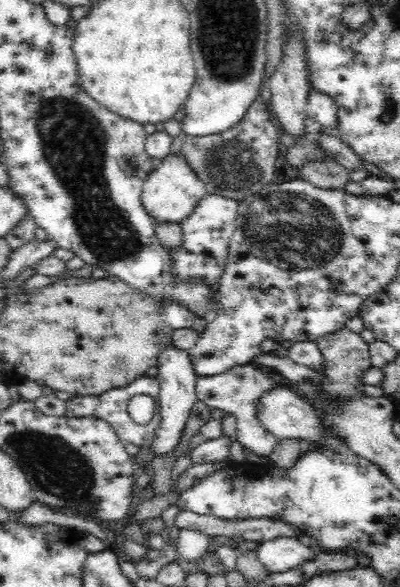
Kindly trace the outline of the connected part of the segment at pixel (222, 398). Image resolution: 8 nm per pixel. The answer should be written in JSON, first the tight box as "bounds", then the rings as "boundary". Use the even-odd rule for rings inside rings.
{"bounds":[195,364,279,459],"boundary":[[[247,364],[231,368],[222,374],[198,377],[196,379],[195,396],[210,410],[219,409],[225,414],[231,413],[237,420],[236,436],[238,443],[248,452],[265,459],[273,452],[279,441],[261,427],[256,418],[255,406],[259,396],[263,396],[265,392],[271,391],[277,386],[279,385],[277,385],[276,380],[264,371],[264,368]]]}

